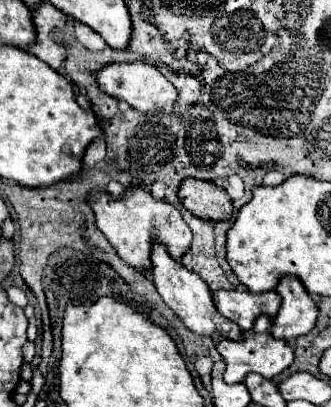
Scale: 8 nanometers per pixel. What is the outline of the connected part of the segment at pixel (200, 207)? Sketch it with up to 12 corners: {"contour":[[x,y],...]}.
{"contour":[[185,179],[179,201],[205,221],[229,221],[227,191],[211,181]]}

